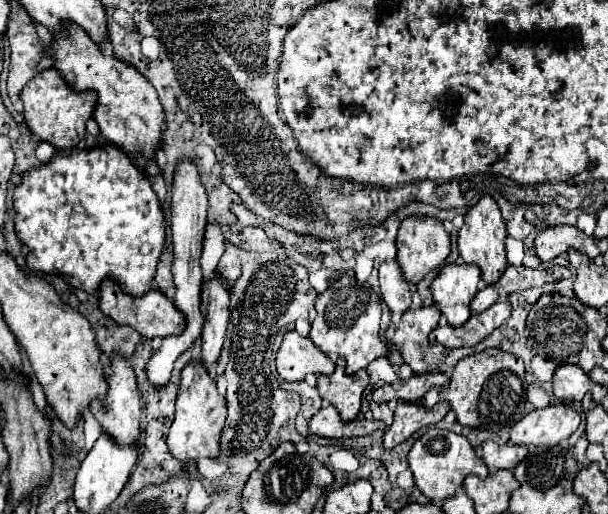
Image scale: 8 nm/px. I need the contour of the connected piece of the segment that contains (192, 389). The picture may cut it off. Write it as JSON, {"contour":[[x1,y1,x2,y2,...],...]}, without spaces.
{"contour":[[188,363,182,371,178,397,176,397,176,415,168,431,168,449,170,453,184,463,184,469,196,469,200,457,216,459,220,455,220,435,226,423,226,401,220,399,216,383,208,377,208,371,202,365]]}

